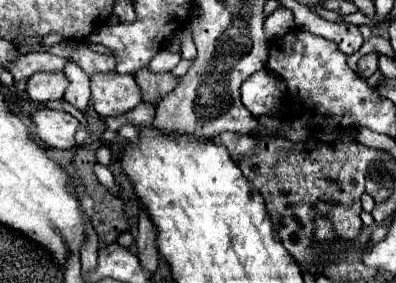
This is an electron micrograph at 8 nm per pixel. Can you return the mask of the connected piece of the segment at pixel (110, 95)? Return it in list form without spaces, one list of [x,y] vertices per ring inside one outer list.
[[[112,71],[96,73],[96,77],[92,77],[92,105],[98,115],[124,115],[140,101],[142,95],[134,75],[118,75]]]

